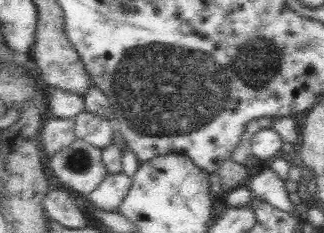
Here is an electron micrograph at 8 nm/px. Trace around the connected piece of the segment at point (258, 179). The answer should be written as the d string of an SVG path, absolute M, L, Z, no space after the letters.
M275 168L260 170L254 174L249 183L249 189L254 197L271 202L275 208L281 208L292 214L296 213L296 203L291 201L287 179L281 177Z

